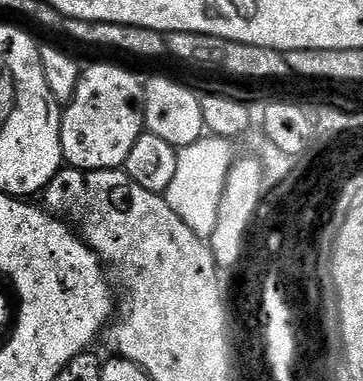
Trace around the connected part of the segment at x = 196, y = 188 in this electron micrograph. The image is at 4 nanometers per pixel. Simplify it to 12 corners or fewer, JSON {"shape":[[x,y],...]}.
{"shape":[[230,140],[178,149],[165,199],[193,234],[217,226]]}

